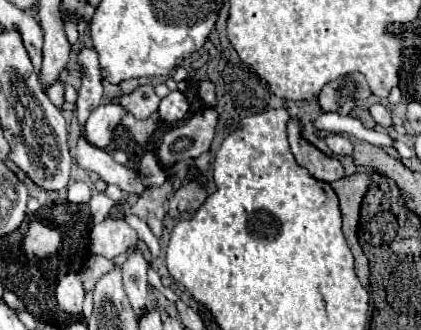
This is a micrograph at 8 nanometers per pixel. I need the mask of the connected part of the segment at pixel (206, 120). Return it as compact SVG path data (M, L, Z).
M204 109L172 127L164 139L158 157L164 165L174 165L180 159L194 159L210 149L214 139L214 129L218 125L216 109Z

